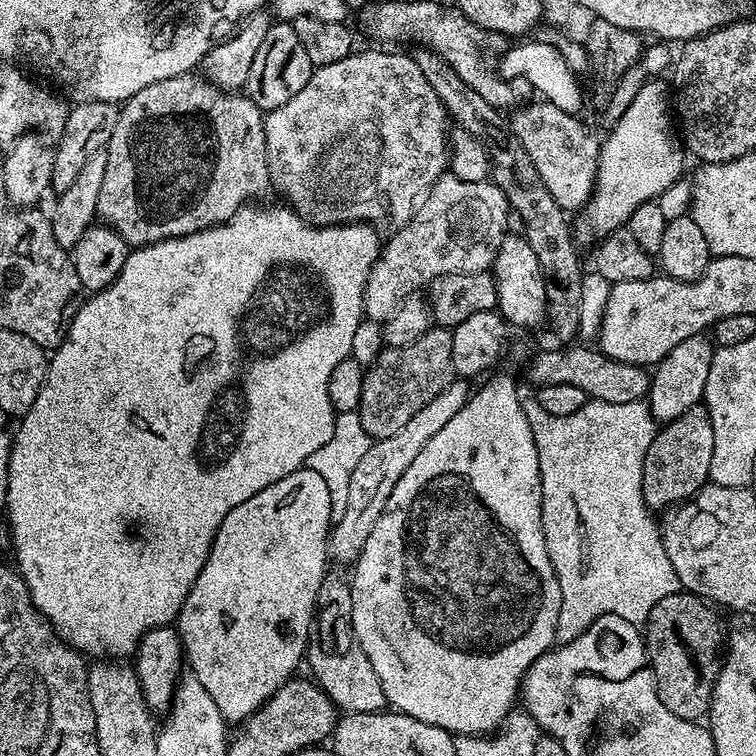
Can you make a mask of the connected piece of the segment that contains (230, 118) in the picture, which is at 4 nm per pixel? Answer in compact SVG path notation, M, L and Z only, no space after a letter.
M185 74L155 80L150 86L135 92L129 100L123 101L118 119L111 125L112 137L108 140L108 152L106 151L105 177L102 178L102 188L98 193L96 216L107 227L116 231L119 236L133 249L144 248L147 244L161 244L165 238L189 236L195 232L201 232L207 228L217 228L220 224L227 224L236 217L236 213L245 207L255 196L260 196L264 191L269 191L268 178L268 151L266 150L266 134L264 133L264 116L260 107L248 99L247 95L237 94L232 90L217 88L200 74Z

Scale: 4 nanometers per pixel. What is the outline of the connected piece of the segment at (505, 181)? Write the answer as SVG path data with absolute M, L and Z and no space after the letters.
M510 134L507 140L496 140L487 146L488 158L490 161L490 180L491 183L497 184L506 194L508 199L508 207L513 213L520 215L520 220L524 223L522 235L528 241L528 245L534 250L534 254L540 263L540 270L544 273L544 289L548 298L548 311L550 320L556 326L556 336L562 342L572 342L577 339L579 328L579 300L582 294L582 286L584 272L580 268L580 260L576 257L576 248L572 245L572 234L568 230L568 220L566 210L562 206L558 206L558 202L554 202L554 194L550 194L550 190L546 190L546 182L542 182L542 174L538 174L538 170L534 166L534 162L530 162L530 154L526 154L526 150L522 146L522 142L517 140L515 135Z

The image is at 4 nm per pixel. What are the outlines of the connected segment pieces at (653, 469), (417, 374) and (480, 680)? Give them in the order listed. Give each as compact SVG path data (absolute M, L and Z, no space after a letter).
M703 403L695 404L677 420L669 420L652 437L652 445L644 463L644 503L649 509L668 510L695 497L709 483L714 453L712 414Z
M433 326L426 334L422 334L422 338L410 342L410 346L385 347L372 361L365 371L369 372L365 374L364 381L360 384L360 406L358 406L362 428L372 440L390 438L390 434L398 434L398 430L402 430L402 426L406 426L406 422L410 422L410 418L418 414L418 410L422 410L431 400L438 398L448 385L453 383L453 347L451 331L443 326Z
M496 376L469 395L462 410L458 410L458 414L454 414L454 418L450 418L450 422L422 446L422 454L418 454L418 458L410 462L410 470L398 478L398 486L394 486L394 494L390 494L382 518L378 518L370 538L366 538L366 546L354 565L356 573L350 576L352 635L362 646L366 658L370 658L370 666L374 666L374 674L378 674L382 690L395 711L462 736L492 734L500 728L498 726L507 718L512 703L517 703L518 689L528 667L549 651L556 640L560 587L544 541L543 501L538 450L524 413L524 404L516 397L515 382L508 376Z

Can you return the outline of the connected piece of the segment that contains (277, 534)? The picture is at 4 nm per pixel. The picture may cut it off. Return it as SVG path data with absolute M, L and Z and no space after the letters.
M307 466L299 468L297 472L286 474L286 478L258 490L258 494L254 494L254 498L246 498L246 502L242 502L242 506L234 506L230 510L230 514L226 514L226 518L220 523L220 528L216 532L206 562L190 590L186 602L180 607L178 631L183 651L186 653L187 667L192 667L189 668L191 675L196 676L198 682L202 682L202 686L206 686L210 698L214 700L214 706L218 708L225 721L237 720L237 722L243 722L249 716L253 716L287 680L293 679L295 672L292 671L299 664L302 664L305 659L306 637L309 635L314 617L318 611L320 587L326 579L324 567L329 567L330 564L328 559L328 534L332 525L330 493L326 488L325 479L322 478L321 474L316 473L314 469Z

